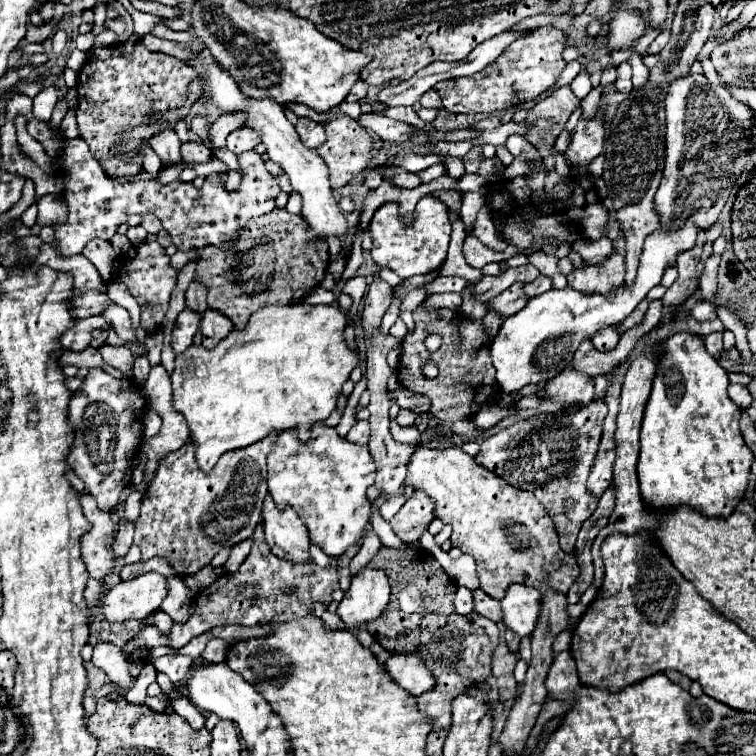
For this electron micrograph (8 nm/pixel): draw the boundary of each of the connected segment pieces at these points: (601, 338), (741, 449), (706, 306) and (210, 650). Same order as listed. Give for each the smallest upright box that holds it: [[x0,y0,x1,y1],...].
[[592,328,620,350],[638,332,754,516],[690,302,716,322],[202,638,228,662]]

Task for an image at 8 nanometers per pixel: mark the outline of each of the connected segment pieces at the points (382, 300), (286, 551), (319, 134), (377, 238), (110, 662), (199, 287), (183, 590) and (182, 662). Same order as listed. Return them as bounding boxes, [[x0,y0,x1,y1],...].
[[362,278,392,338],[262,494,310,562],[296,118,324,148],[370,194,452,278],[92,642,132,688],[186,280,208,314],[160,576,196,622],[153,656,193,682]]

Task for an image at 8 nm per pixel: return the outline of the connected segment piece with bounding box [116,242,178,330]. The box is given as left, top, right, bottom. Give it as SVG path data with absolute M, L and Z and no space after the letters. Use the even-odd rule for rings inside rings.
M144 242L144 244L138 244L136 246L136 254L134 258L126 258L126 262L122 262L122 270L120 274L116 276L118 282L124 282L128 286L128 292L136 298L136 302L140 304L142 308L142 320L140 320L140 326L144 330L154 330L166 310L168 310L168 300L170 300L170 292L174 290L176 286L176 276L178 272L170 266L170 256L166 254L166 250L158 244L158 242ZM130 260L130 272L126 272L126 262Z

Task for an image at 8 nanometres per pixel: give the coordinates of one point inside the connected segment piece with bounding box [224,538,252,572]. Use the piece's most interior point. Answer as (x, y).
(238, 555)

